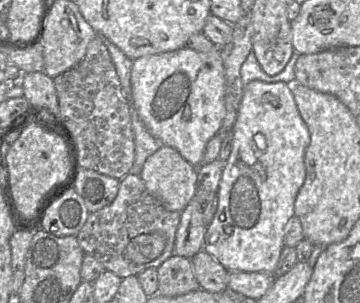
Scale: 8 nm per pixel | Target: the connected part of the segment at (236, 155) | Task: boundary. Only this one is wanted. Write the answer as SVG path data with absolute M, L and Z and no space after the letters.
M258 80L243 87L232 132L232 150L223 168L218 206L206 228L203 249L229 272L275 274L286 228L295 216L294 203L306 177L304 155L310 133L289 86Z

